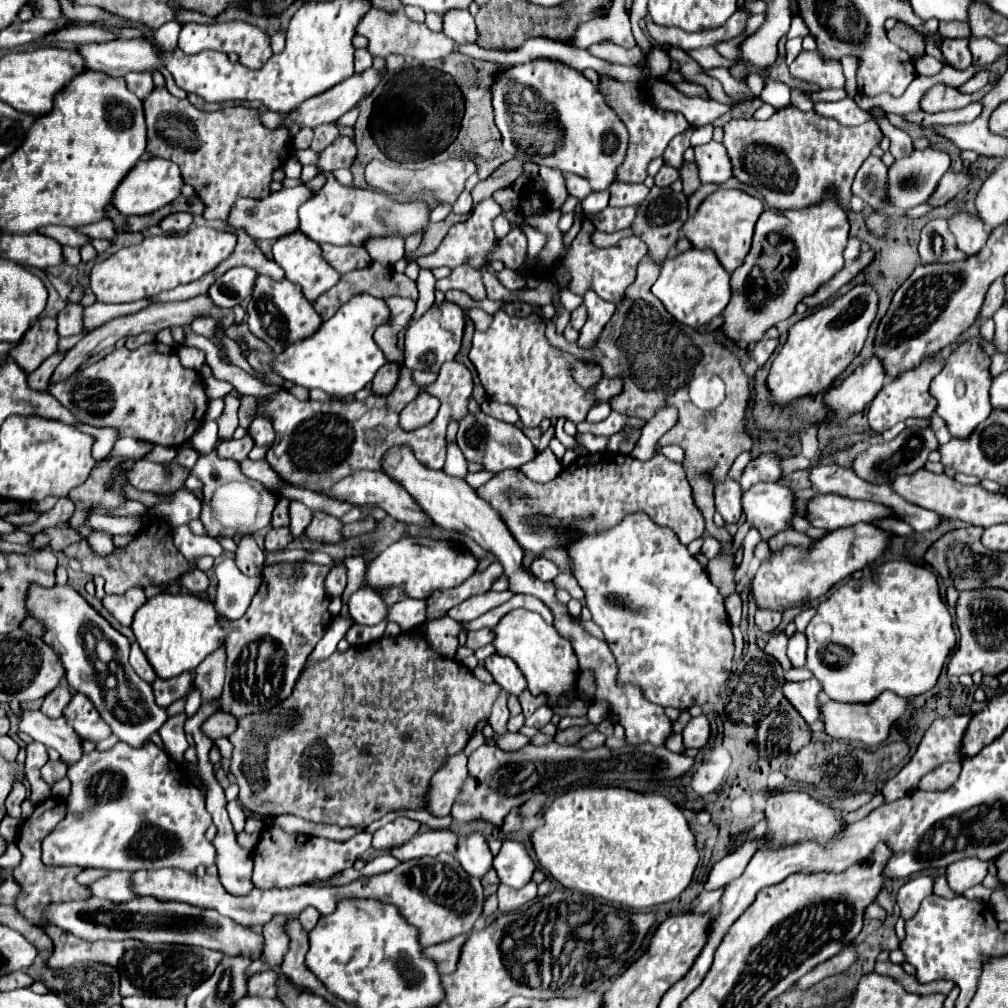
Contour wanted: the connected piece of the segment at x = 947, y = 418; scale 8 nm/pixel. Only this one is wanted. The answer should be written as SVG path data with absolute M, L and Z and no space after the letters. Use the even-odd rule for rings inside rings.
M979 341L963 343L949 355L945 369L931 383L931 395L937 399L937 415L947 423L947 429L955 439L967 439L967 435L971 435L971 431L975 431L991 413L989 363L991 359L985 355Z

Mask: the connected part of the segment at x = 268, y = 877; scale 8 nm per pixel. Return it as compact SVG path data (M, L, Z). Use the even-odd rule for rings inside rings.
M269 825L261 831L259 843L253 849L253 875L251 883L259 889L273 887L295 887L311 885L313 881L327 881L333 875L353 867L355 859L371 847L371 833L357 833L347 841L329 841L323 837L303 835L303 833L285 833L279 825Z

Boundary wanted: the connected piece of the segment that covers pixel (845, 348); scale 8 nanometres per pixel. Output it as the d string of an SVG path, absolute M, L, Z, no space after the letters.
M869 283L855 285L845 295L837 297L817 313L807 315L789 329L787 341L779 355L773 359L767 385L775 403L791 403L799 397L815 395L823 391L835 377L839 377L847 365L861 353L869 327L877 315L877 291Z

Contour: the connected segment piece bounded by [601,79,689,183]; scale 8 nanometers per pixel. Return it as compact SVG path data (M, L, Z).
M601 79L601 87L605 89L613 111L619 115L619 119L625 123L625 127L629 131L629 149L627 149L627 157L625 157L623 165L617 169L617 179L625 181L625 183L643 183L647 177L647 165L651 163L651 159L661 157L665 147L669 145L669 141L675 135L689 129L689 123L685 121L685 117L681 113L663 111L663 109L653 107L639 83L621 85L611 79Z

